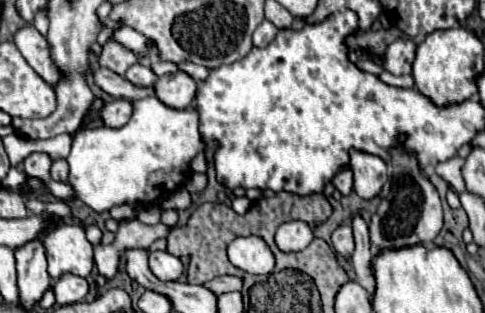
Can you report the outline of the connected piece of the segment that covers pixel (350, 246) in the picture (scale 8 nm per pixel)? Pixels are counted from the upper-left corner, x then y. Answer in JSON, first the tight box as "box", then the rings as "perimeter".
{"box":[332,226,354,258],"perimeter":[[[338,226],[332,232],[332,246],[340,256],[350,258],[354,252],[354,236],[352,236],[352,228],[350,226]]]}

